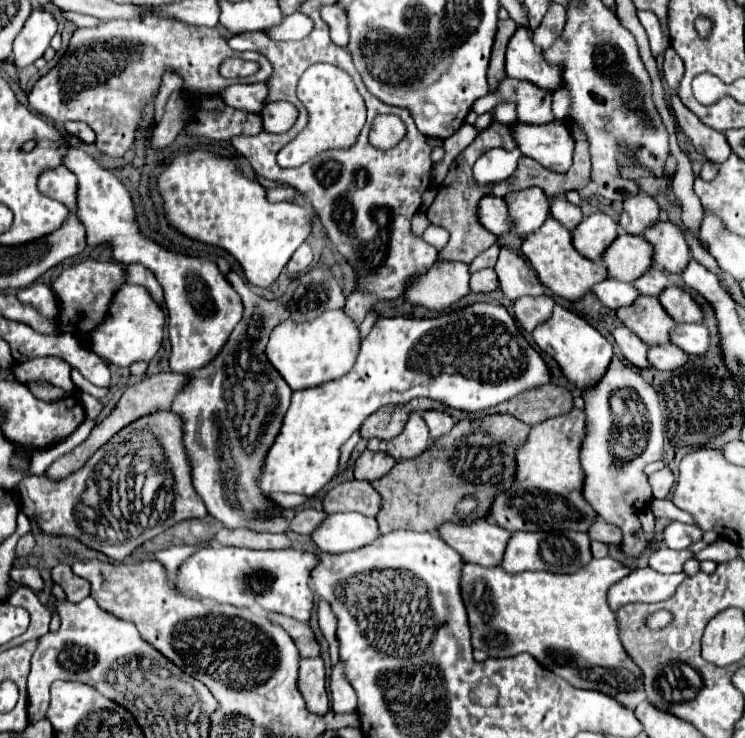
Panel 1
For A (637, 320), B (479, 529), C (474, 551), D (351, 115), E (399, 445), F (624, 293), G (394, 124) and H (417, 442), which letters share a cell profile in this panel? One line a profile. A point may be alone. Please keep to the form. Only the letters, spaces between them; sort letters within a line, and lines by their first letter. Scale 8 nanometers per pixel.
A
B C
D
E H
F
G

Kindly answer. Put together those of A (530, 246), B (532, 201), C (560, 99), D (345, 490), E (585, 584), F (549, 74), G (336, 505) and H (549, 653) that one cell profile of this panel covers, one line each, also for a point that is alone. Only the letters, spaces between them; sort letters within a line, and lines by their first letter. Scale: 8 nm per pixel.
A
B
C
D G
E H
F

